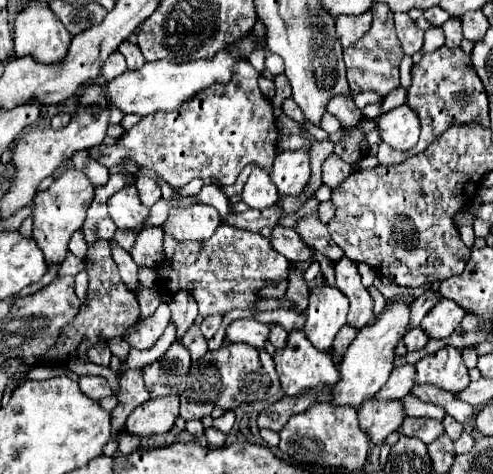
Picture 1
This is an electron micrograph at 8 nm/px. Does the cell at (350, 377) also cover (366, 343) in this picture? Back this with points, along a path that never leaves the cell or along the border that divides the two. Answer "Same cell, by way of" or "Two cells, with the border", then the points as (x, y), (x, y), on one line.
Same cell, by way of (359, 360)

